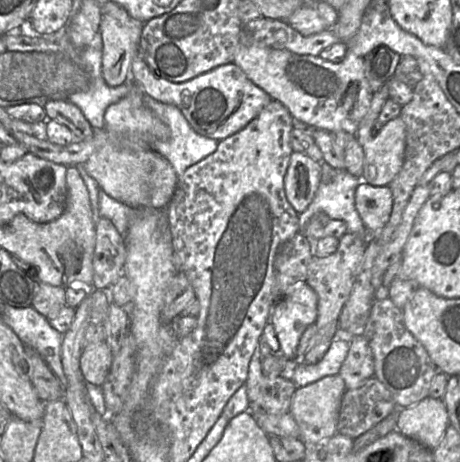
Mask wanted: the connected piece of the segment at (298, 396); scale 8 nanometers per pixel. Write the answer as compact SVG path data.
M339 375L325 376L316 382L295 389L289 413L299 428L299 438L306 446L313 446L337 433L342 396L346 390Z

